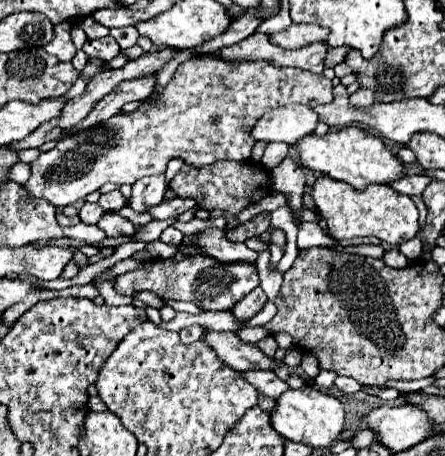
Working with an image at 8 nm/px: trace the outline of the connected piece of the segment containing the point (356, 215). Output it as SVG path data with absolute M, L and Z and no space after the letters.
M320 176L314 184L312 198L316 202L318 212L324 216L328 224L328 234L336 240L376 236L382 242L398 246L400 242L406 242L420 232L418 210L410 196L398 194L384 184L372 184L364 190L356 190L350 184L336 182L328 176Z

